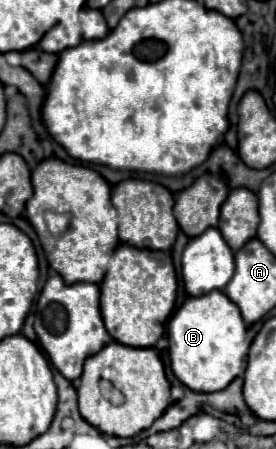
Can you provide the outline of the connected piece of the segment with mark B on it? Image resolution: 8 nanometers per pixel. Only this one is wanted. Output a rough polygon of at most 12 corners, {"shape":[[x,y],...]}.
{"shape":[[224,291],[168,323],[172,371],[212,393],[240,375],[246,323]]}

